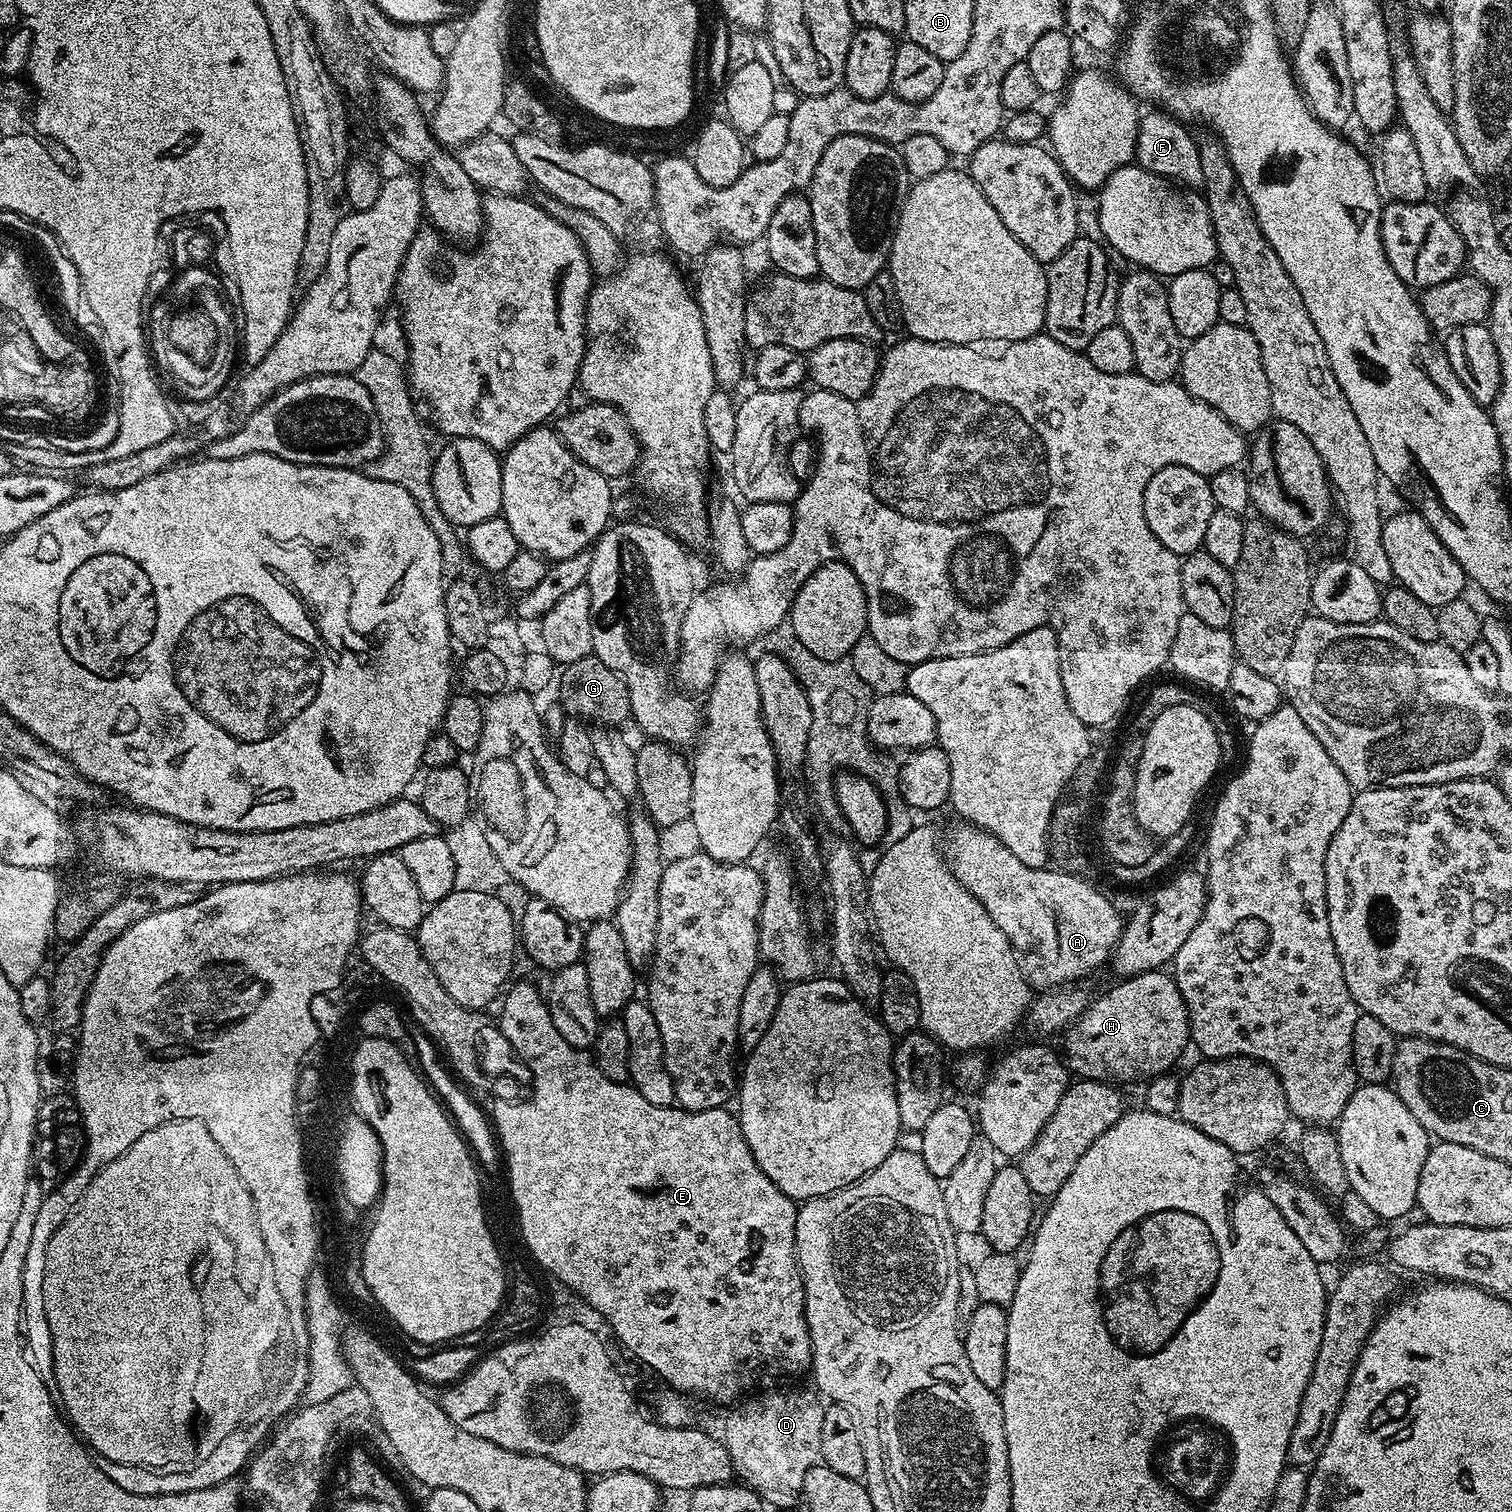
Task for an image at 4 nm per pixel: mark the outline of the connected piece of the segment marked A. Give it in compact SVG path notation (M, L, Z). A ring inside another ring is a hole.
M956 822L949 830L942 851L954 878L958 878L958 882L962 882L962 886L966 886L966 890L986 906L986 914L990 914L998 930L1006 934L1016 951L1022 974L1033 989L1051 990L1084 982L1080 980L1111 961L1116 943L1120 941L1120 931L1124 929L1124 920L1119 910L1091 884L1091 879L1062 872L1052 866L1026 866L1026 862L1022 862L1022 858L1014 858L998 838L963 822Z

